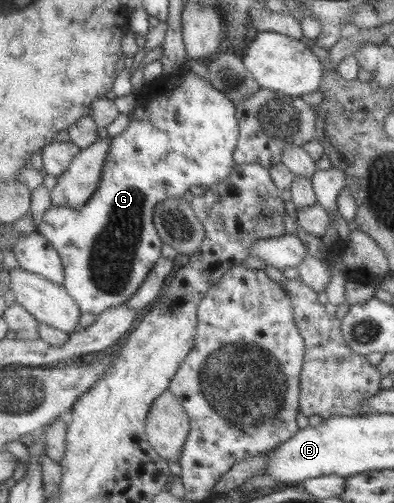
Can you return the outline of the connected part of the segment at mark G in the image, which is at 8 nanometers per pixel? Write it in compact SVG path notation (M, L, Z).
M180 66L160 78L162 92L174 98L137 98L128 116L127 128L111 138L101 185L92 198L78 208L53 205L37 228L48 237L62 257L66 275L63 285L67 291L78 302L82 312L97 317L126 304L160 258L162 244L159 234L154 232L153 211L156 203L166 198L181 197L190 186L204 189L222 182L235 165L232 153L239 135L236 104L187 66Z

